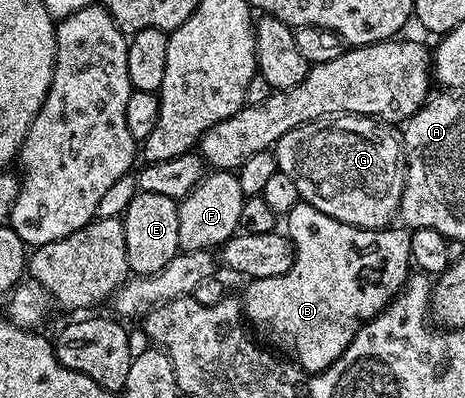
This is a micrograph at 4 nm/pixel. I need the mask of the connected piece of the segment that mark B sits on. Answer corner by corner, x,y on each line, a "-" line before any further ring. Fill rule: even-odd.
298,201
297,206
289,210
287,221
287,236
297,251
295,264
291,264
291,268
283,276
254,278
246,285
249,287
245,290
245,298
243,297
243,318
262,343
268,344
312,376
335,364
335,360
343,356
361,327
376,314
382,314
385,307
404,290
411,277
410,231
405,228
359,228
335,220
319,212
319,208
315,208
310,202
302,201

